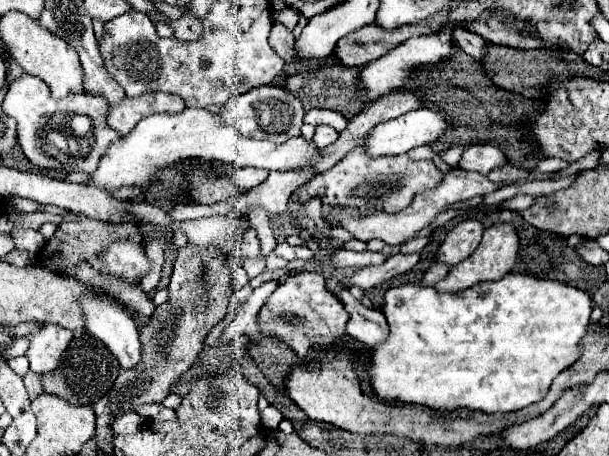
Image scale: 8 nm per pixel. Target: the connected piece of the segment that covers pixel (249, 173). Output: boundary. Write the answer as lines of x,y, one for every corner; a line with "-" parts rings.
242,167
242,169
238,169
238,171
234,171
234,173
230,175
230,179
232,179
238,187
242,187
242,189
246,189
246,191
250,191
250,189
256,187
256,185
260,185
266,177
268,177
268,171
264,171
264,169
254,169
254,167

